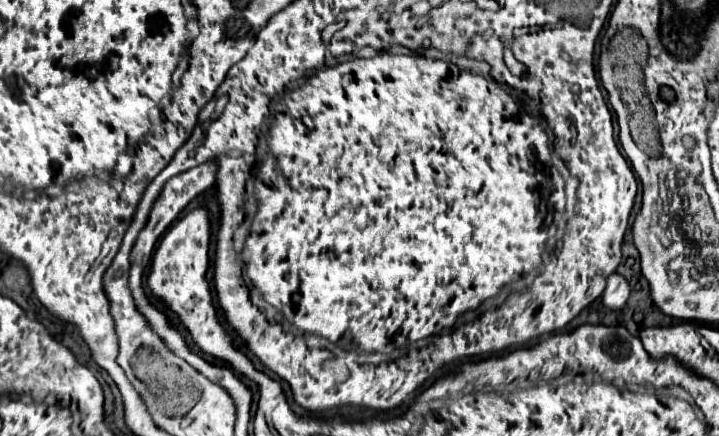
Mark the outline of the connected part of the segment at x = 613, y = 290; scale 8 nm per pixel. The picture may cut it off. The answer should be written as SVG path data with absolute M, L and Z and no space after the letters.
M616 272L610 274L606 280L606 290L602 294L604 306L610 310L620 310L620 308L624 308L628 296L630 296L630 286L628 286L626 278Z

